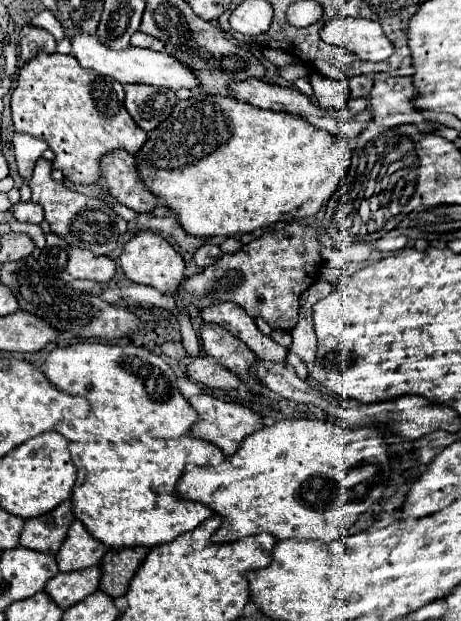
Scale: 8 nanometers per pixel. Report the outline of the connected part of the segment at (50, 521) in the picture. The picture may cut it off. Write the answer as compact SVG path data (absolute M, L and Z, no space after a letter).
M64 501L60 503L56 509L28 519L20 537L20 545L34 549L34 551L44 551L44 553L52 553L56 555L60 545L64 543L70 523L74 521L74 509L72 509L72 501Z

